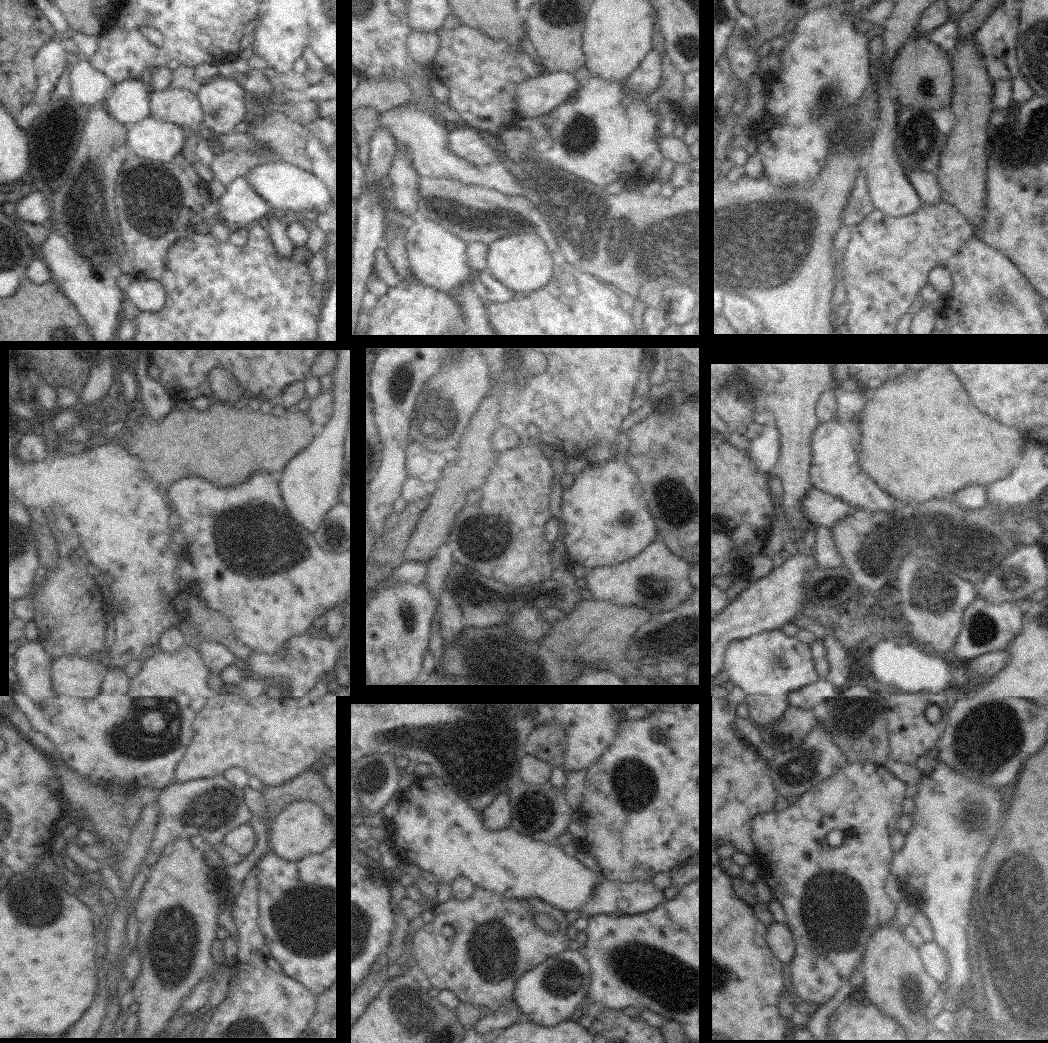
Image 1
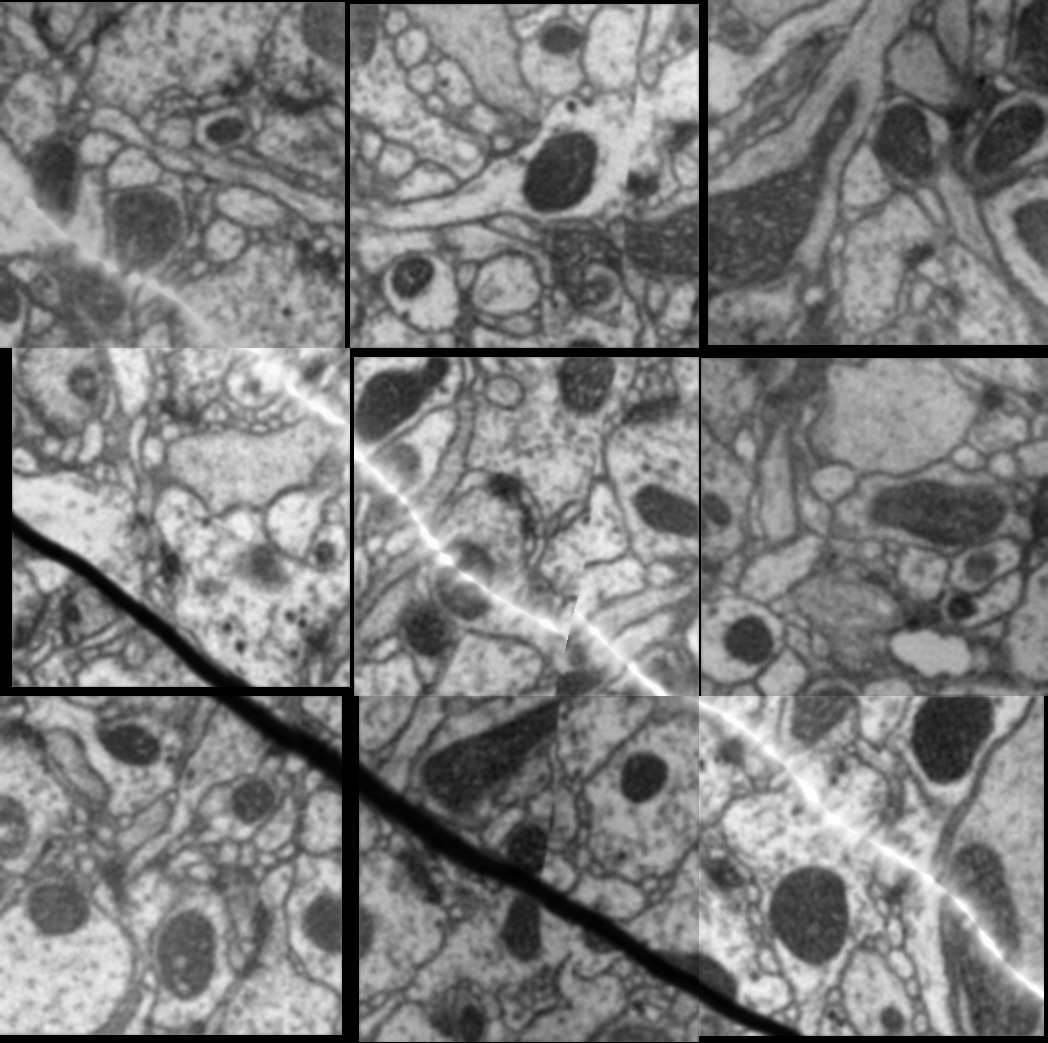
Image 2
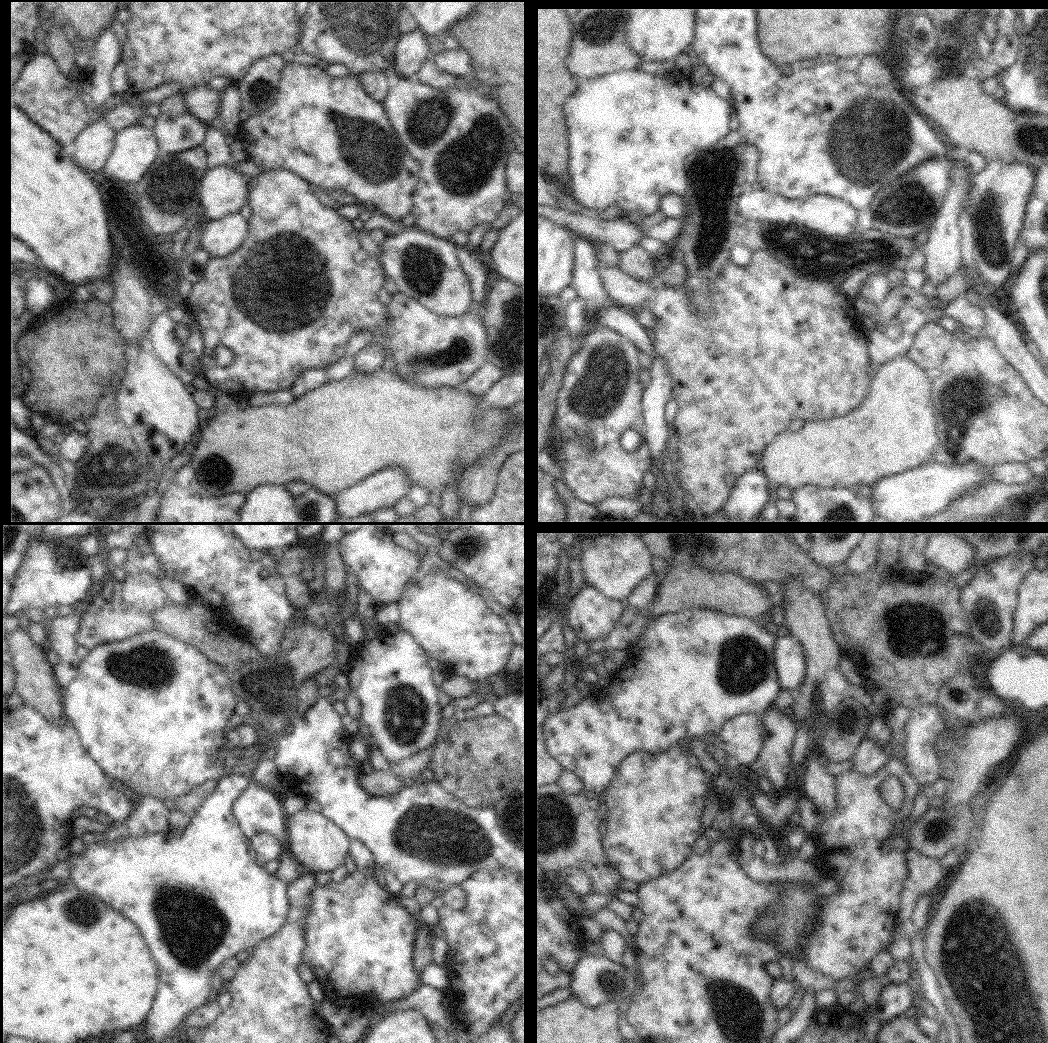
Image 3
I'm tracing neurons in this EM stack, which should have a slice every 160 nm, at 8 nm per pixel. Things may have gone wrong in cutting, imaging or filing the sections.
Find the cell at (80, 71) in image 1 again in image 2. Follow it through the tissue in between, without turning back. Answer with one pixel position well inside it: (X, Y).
(595, 158)

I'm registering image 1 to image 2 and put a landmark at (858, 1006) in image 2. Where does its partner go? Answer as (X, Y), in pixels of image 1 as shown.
(881, 1002)

